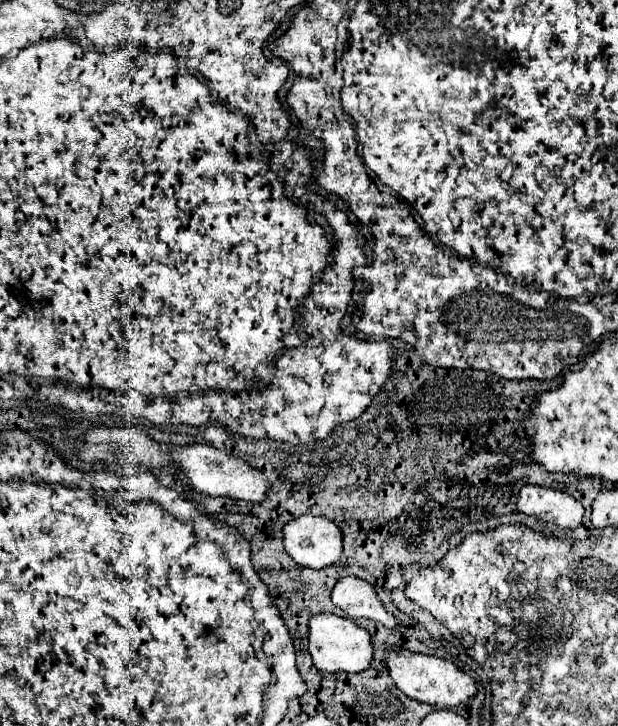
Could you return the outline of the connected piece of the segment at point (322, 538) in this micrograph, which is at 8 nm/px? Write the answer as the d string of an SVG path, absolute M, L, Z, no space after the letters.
M299 516L283 526L285 552L305 568L325 568L339 560L341 530L327 518Z

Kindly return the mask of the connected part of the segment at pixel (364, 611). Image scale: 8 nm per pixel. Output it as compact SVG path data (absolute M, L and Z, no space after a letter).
M355 576L341 578L333 590L331 600L337 608L341 608L349 618L369 618L375 622L381 622L387 628L395 628L397 620L393 614L389 614L383 604L379 602L375 588Z

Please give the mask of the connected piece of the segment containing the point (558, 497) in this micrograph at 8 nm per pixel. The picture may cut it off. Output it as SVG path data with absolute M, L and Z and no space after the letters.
M537 484L521 488L517 510L539 516L543 522L553 522L563 530L577 528L583 518L583 506L571 494Z

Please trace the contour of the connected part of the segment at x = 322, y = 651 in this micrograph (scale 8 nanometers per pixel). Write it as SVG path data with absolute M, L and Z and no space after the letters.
M315 614L309 622L309 652L313 656L313 664L323 674L337 672L363 672L373 658L371 636L367 630L355 626L347 618L339 618L333 614Z

